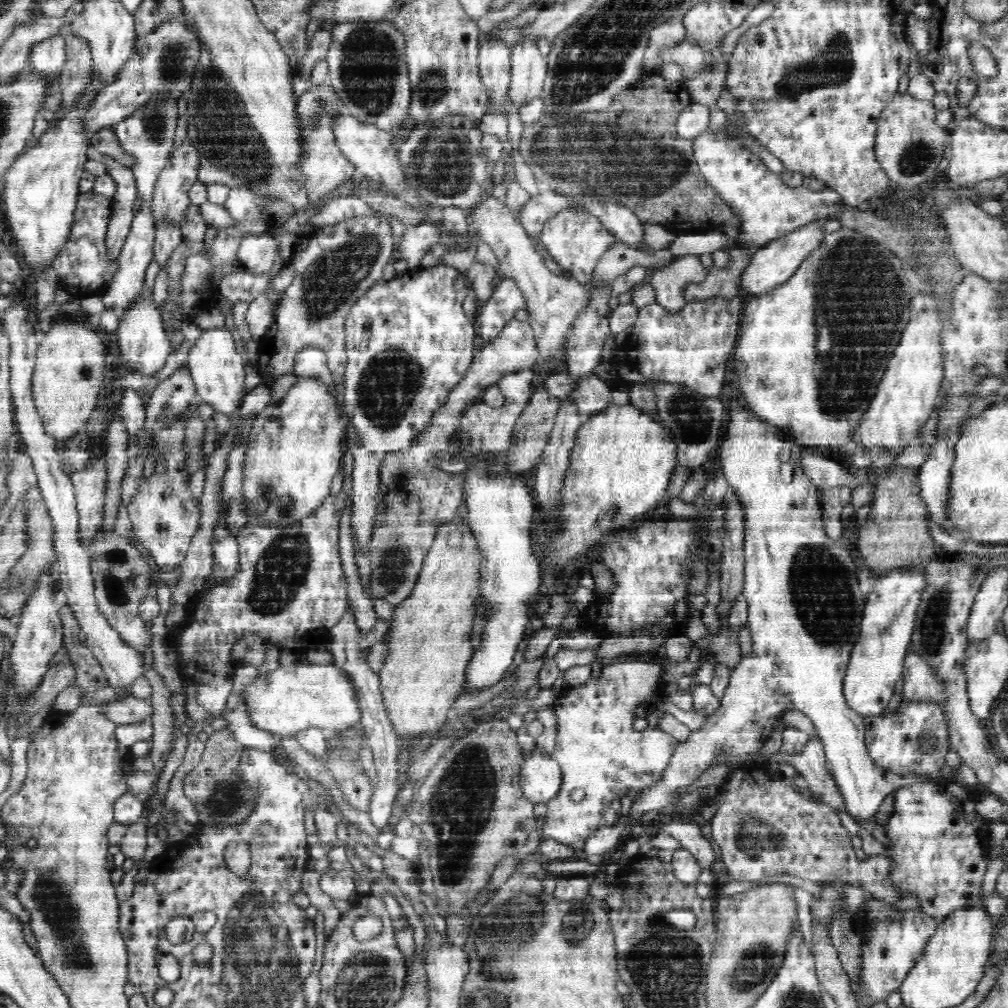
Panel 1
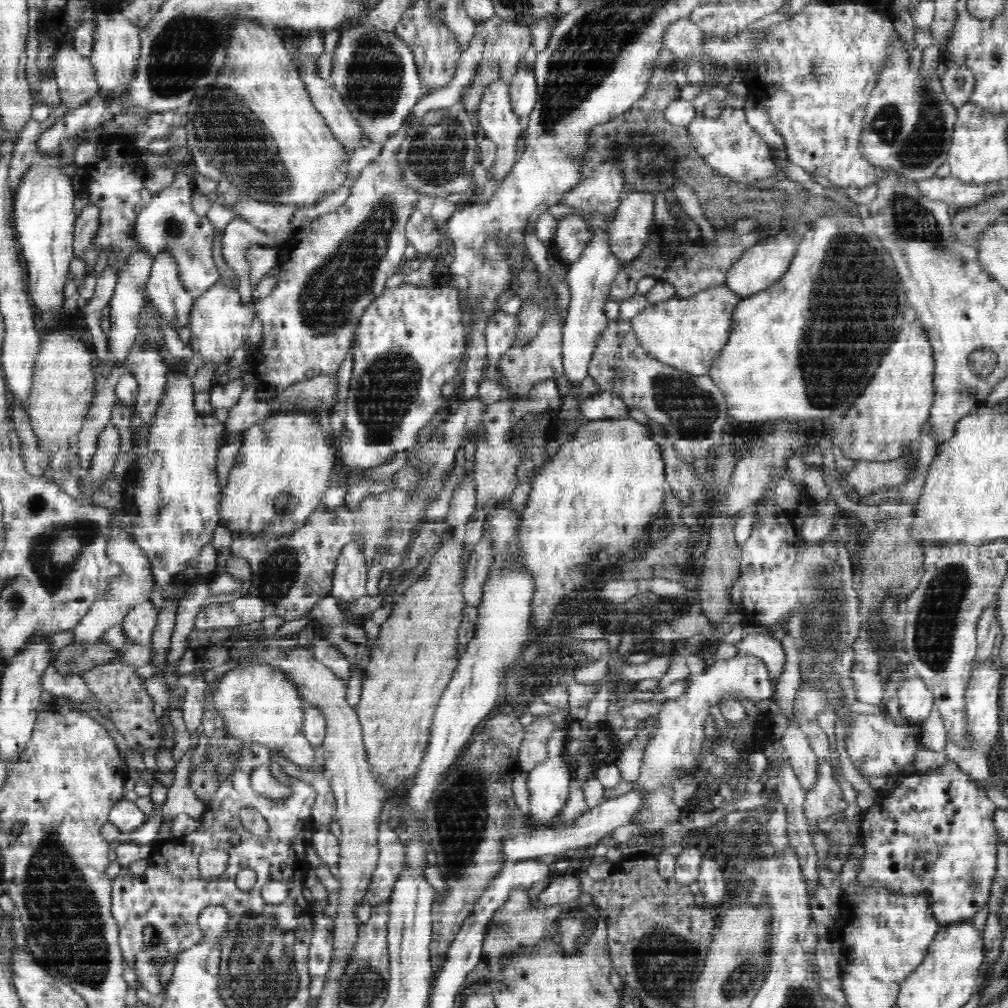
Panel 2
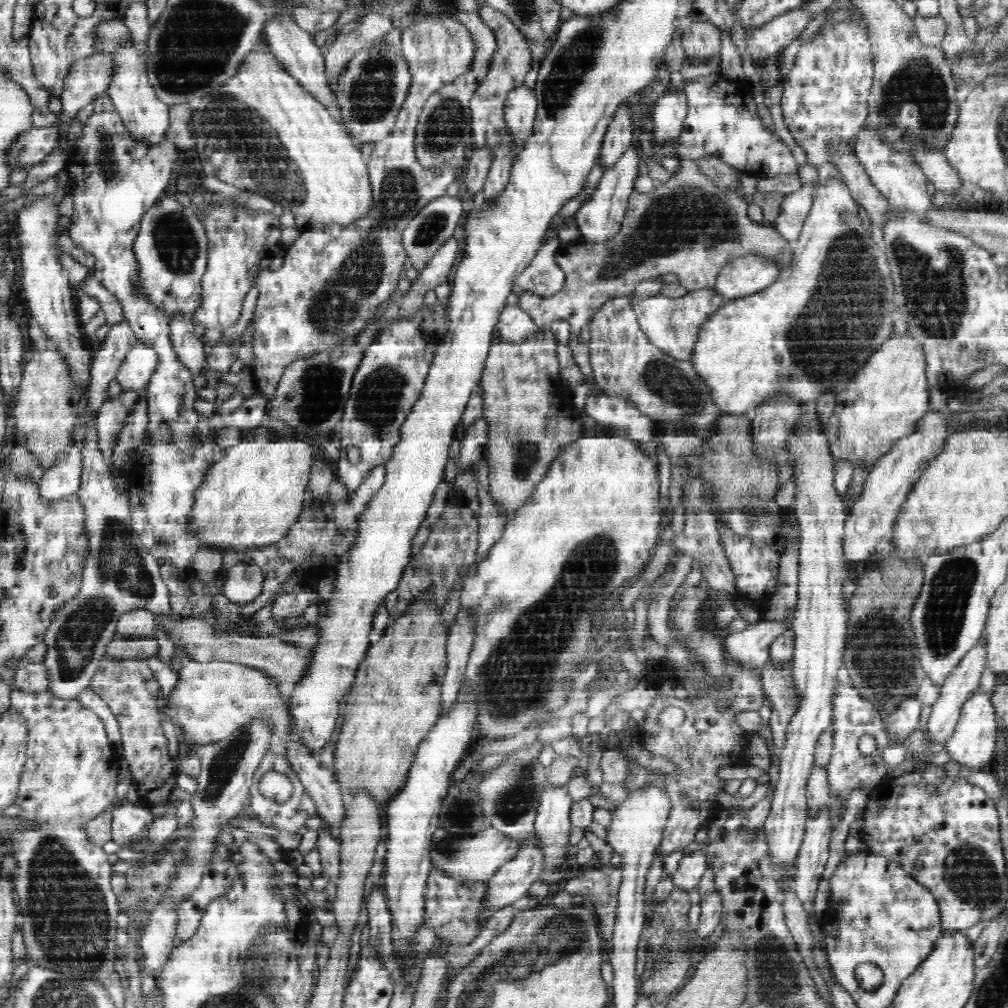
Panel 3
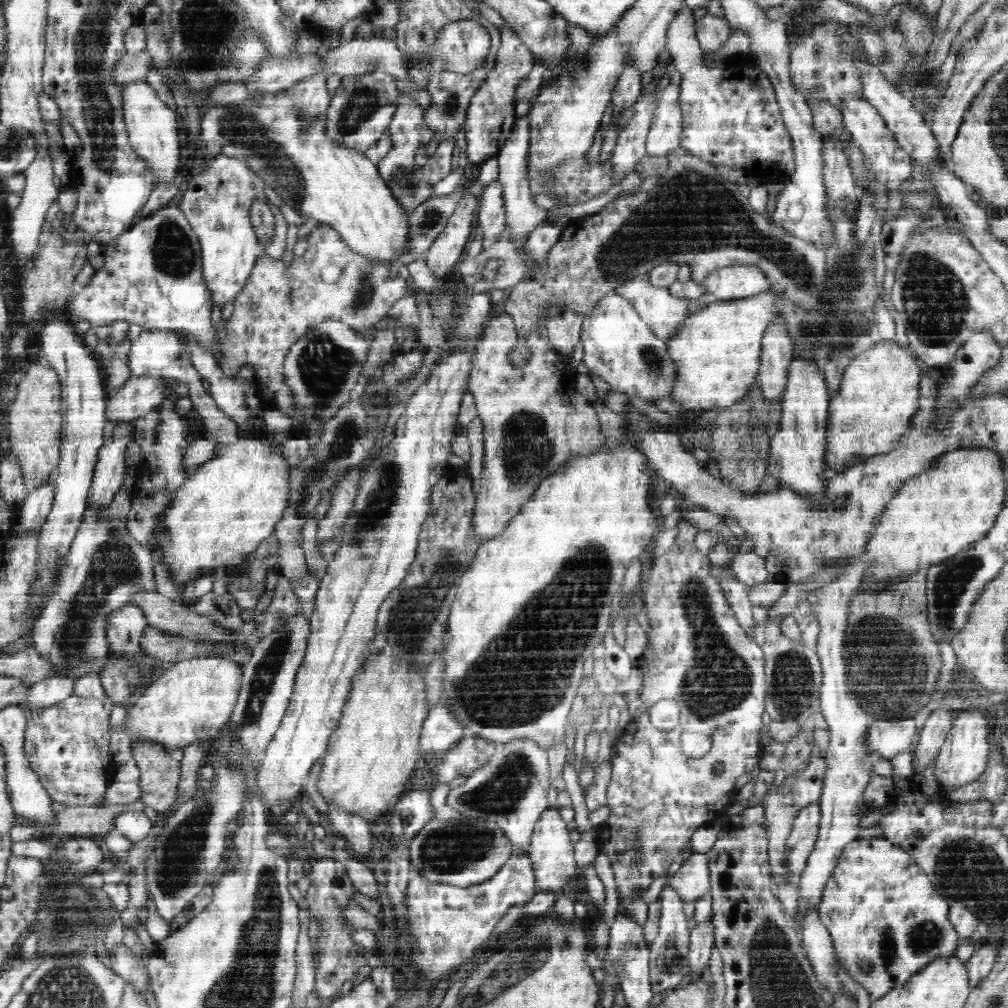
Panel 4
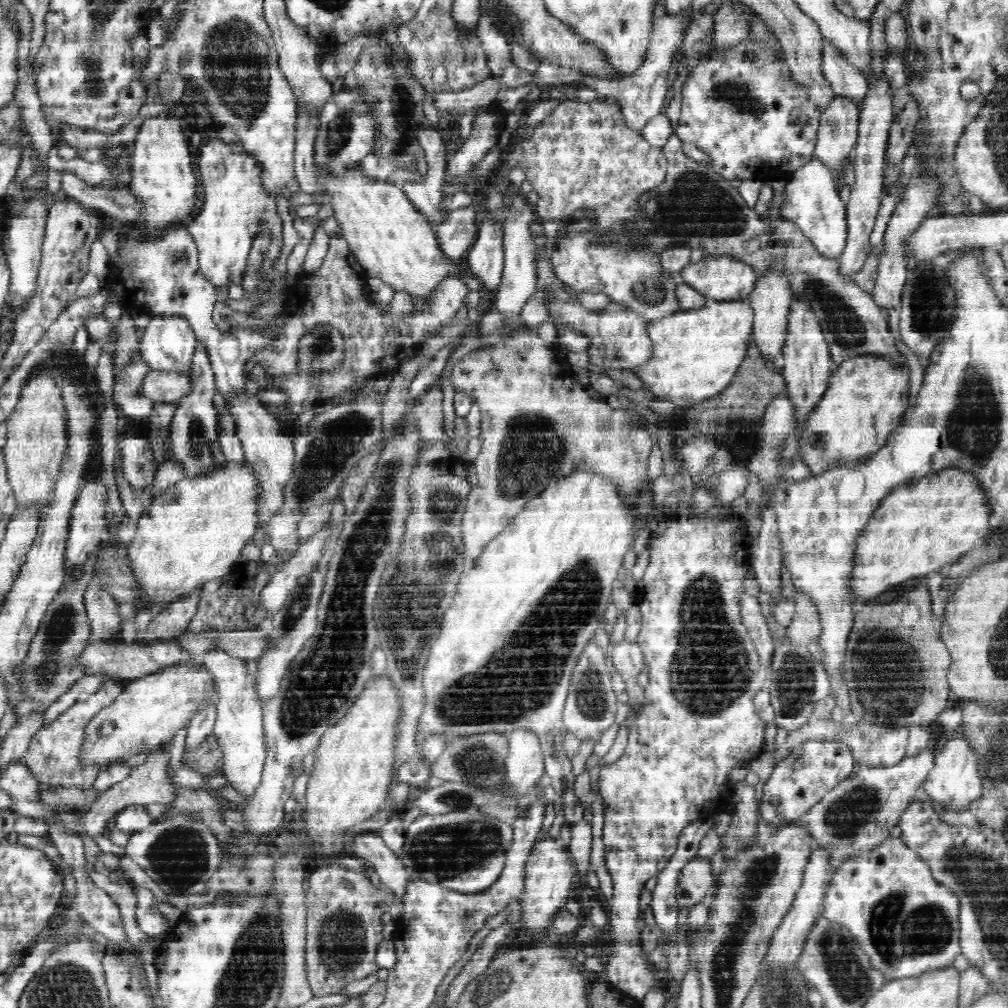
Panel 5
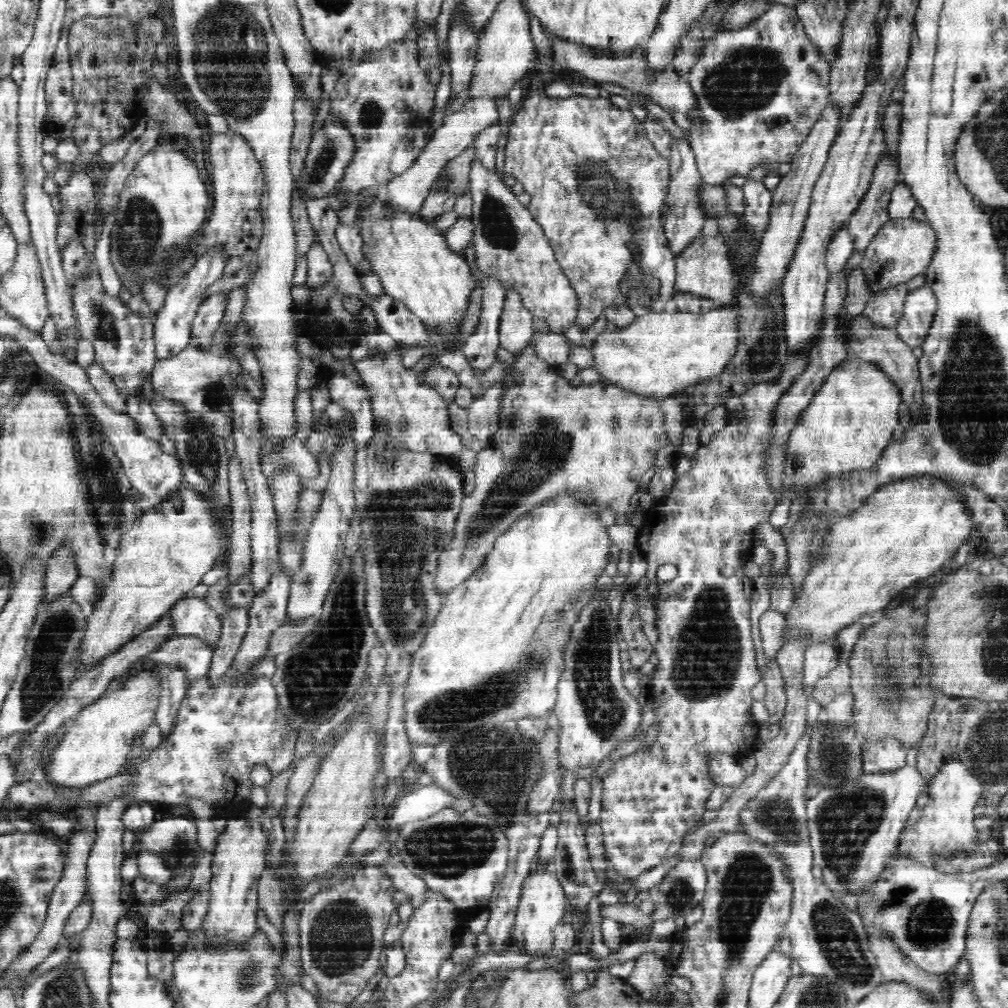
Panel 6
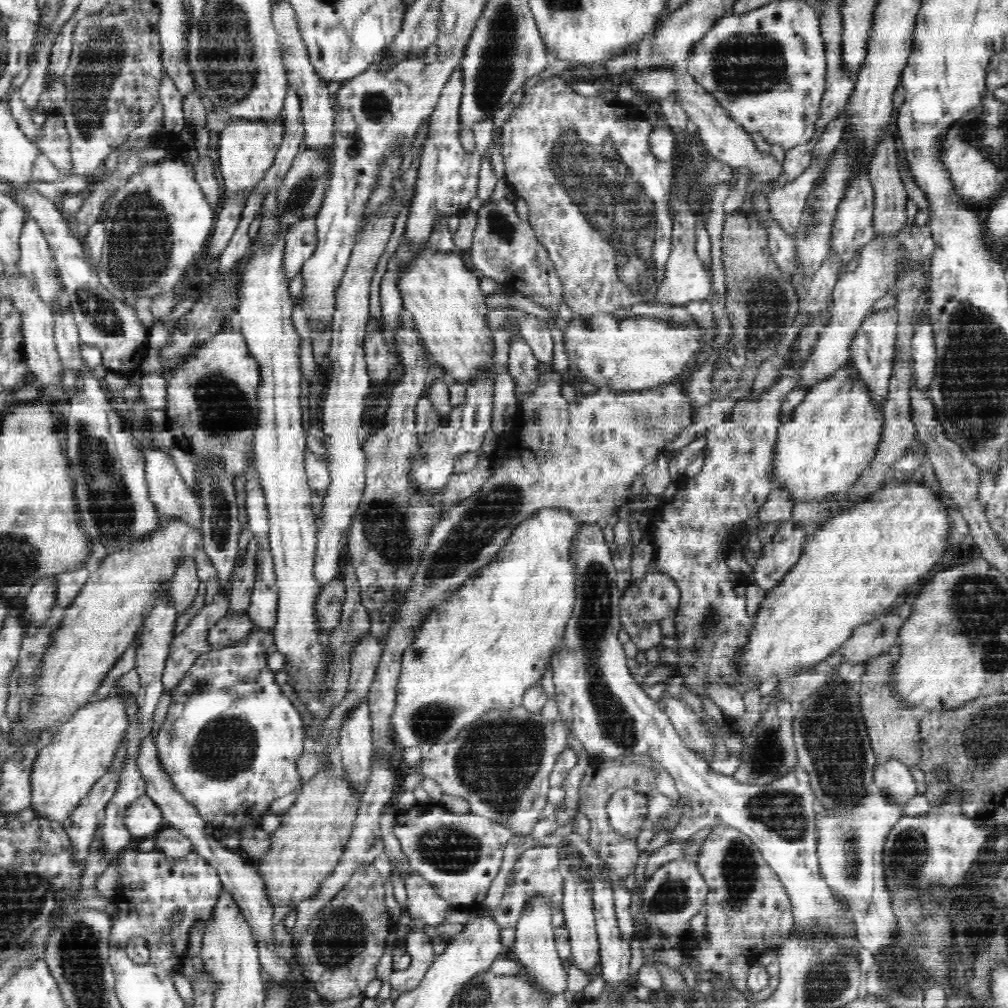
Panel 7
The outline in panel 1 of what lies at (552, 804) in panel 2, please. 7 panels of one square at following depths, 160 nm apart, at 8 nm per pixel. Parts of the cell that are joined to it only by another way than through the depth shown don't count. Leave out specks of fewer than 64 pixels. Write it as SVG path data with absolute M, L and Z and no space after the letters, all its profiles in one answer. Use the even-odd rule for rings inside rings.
M536 747L530 754L523 754L523 758L523 766L520 768L520 787L523 791L524 798L534 804L539 802L547 804L548 801L551 801L560 792L560 788L562 788L564 778L559 764L552 759L552 756L548 756L546 752L540 752Z

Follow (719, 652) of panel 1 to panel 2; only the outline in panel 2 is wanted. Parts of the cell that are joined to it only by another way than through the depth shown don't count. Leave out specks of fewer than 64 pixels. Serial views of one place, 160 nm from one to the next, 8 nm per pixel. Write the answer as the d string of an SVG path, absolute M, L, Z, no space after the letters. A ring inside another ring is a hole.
M720 516L707 519L707 530L710 536L707 550L705 551L705 562L703 573L700 576L701 590L699 599L701 600L702 614L715 627L720 624L724 616L732 612L732 601L730 590L734 582L740 577L741 549L734 540L734 526Z

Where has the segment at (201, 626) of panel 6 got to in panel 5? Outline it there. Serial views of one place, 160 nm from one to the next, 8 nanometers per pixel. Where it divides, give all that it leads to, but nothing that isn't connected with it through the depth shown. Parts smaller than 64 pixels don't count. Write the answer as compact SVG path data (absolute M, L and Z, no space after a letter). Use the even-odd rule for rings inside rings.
M205 622L204 625L205 628L196 630L194 634L216 633L202 656L202 663L203 667L213 676L217 689L217 717L213 730L220 741L220 747L224 749L224 757L226 757L223 776L228 779L232 788L249 799L254 796L254 792L260 785L267 756L262 715L263 702L259 696L259 690L257 690L259 659L248 660L228 654L217 640L217 634L222 630L212 628Z

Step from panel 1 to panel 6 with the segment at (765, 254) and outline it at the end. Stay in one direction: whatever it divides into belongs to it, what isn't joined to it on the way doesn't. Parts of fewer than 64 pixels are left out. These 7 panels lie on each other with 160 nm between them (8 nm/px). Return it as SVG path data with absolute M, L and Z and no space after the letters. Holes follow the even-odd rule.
M699 233L675 256L675 260L674 291L676 294L708 298L719 304L719 307L733 306L739 276L730 257L729 248L719 235L704 236Z

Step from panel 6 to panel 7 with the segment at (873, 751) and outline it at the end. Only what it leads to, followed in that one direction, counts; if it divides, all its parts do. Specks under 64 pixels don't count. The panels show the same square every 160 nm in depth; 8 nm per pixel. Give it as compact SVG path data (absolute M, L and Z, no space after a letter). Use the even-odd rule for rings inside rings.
M896 761L878 765L874 776L874 788L888 799L888 803L898 807L900 812L917 795L917 786L912 772Z

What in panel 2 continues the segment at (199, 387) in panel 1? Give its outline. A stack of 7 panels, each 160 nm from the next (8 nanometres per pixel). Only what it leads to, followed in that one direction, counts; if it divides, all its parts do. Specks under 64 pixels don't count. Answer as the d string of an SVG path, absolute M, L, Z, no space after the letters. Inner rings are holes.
M222 282L212 284L210 289L194 302L191 310L190 346L202 356L202 364L212 363L216 369L228 363L237 348L242 345L257 345L261 341L263 326L257 317L255 308L242 306L238 292L230 292Z

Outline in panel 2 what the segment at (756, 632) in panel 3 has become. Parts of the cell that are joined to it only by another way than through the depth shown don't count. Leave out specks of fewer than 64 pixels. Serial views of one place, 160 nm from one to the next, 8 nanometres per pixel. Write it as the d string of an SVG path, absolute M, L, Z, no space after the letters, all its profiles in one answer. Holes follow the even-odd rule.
M738 654L727 661L716 661L707 666L705 673L690 676L690 684L684 696L666 698L662 701L663 708L658 714L659 728L645 750L637 784L644 794L644 804L632 820L634 824L643 824L643 833L639 835L637 841L653 840L665 826L679 820L682 808L672 803L673 789L670 776L674 770L690 770L700 762L706 718L712 714L711 709L720 698L736 694L743 694L756 702L772 698L774 688L763 660L747 654L746 656Z

